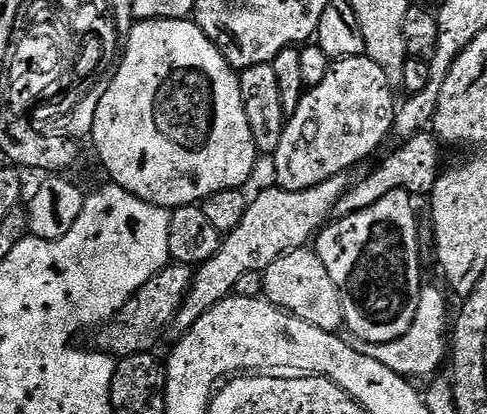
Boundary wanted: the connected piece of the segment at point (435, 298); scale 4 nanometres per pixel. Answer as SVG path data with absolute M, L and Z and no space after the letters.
M423 286L420 301L416 305L416 317L412 317L412 325L404 337L387 343L369 343L360 339L356 343L358 351L364 353L364 357L372 357L372 361L380 361L380 365L388 365L392 373L405 375L411 381L419 381L425 375L433 376L438 373L433 371L438 371L441 367L443 370L448 359L448 328L452 319L449 314L446 316L447 292L439 287Z

